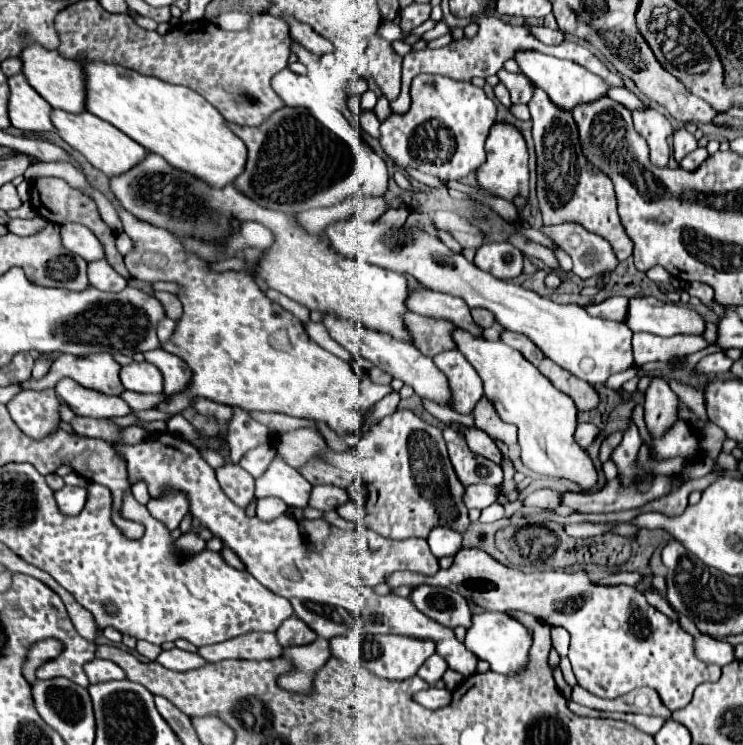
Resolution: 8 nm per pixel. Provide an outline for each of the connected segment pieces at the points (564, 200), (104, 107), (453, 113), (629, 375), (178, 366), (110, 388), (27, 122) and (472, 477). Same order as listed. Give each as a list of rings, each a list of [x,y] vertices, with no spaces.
[[[536,88],[534,98],[528,106],[534,122],[532,134],[536,144],[536,196],[544,224],[578,222],[586,230],[606,238],[620,262],[626,260],[628,256],[632,256],[634,244],[630,236],[626,236],[626,228],[622,228],[616,210],[618,202],[614,196],[614,184],[604,172],[598,172],[598,168],[586,162],[586,154],[578,144],[578,126],[574,124],[572,112],[556,108],[554,102],[540,88]]]
[[[84,62],[84,70],[88,112],[108,120],[148,152],[162,156],[172,168],[198,176],[210,188],[224,188],[240,176],[246,166],[246,144],[230,130],[228,120],[198,92],[118,64]]]
[[[418,74],[412,80],[412,106],[404,114],[392,112],[380,124],[380,146],[402,170],[416,168],[442,180],[460,180],[486,162],[484,140],[496,122],[496,104],[482,88],[446,76]]]
[[[629,368],[624,372],[611,375],[607,381],[604,383],[605,386],[617,390],[622,387],[622,385],[628,380],[636,377],[638,373],[638,368]]]
[[[158,348],[158,350],[144,352],[144,358],[146,358],[146,362],[158,366],[158,370],[162,372],[162,376],[164,376],[164,392],[166,394],[180,392],[190,384],[192,372],[186,366],[186,362],[180,360],[178,356]]]
[[[110,352],[94,354],[86,358],[60,354],[56,362],[50,366],[50,372],[42,380],[36,382],[30,378],[22,386],[32,390],[46,390],[46,388],[54,388],[58,380],[68,376],[86,388],[104,394],[120,394],[124,388],[118,378],[118,372],[120,372],[120,364],[114,360]]]
[[[16,74],[8,78],[10,84],[10,122],[12,126],[26,132],[50,132],[54,124],[50,122],[52,106],[42,100],[42,96],[28,84],[26,76]]]
[[[448,426],[448,428],[444,428],[444,440],[448,446],[450,460],[454,462],[456,476],[464,486],[468,486],[468,484],[496,486],[502,482],[502,478],[504,478],[502,468],[498,464],[494,464],[492,460],[486,460],[484,456],[474,456],[474,452],[470,452],[466,440],[462,440],[462,432]]]

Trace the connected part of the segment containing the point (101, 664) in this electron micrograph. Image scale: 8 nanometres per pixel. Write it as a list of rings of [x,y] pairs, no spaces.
[[[100,658],[84,664],[84,672],[86,672],[90,684],[108,682],[108,680],[122,680],[126,676],[126,672],[122,672],[120,666],[116,666],[110,660],[100,660]]]

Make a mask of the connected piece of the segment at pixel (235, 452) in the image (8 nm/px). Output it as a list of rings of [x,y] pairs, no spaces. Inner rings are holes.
[[[234,406],[234,416],[230,424],[226,424],[226,442],[230,446],[230,458],[234,464],[240,462],[240,458],[260,444],[266,444],[270,440],[270,432],[260,422],[252,420],[250,414],[242,408]]]

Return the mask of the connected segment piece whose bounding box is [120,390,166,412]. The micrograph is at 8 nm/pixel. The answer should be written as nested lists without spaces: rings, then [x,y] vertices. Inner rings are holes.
[[[124,390],[124,392],[120,394],[120,398],[136,412],[136,410],[154,408],[158,402],[162,402],[162,400],[166,398],[166,394],[138,394],[138,392]]]

